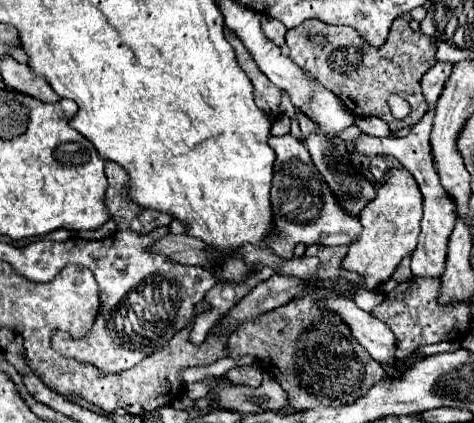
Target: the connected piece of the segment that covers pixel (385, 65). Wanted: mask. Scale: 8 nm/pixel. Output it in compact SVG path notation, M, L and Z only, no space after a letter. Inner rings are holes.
M405 18L393 20L393 28L379 48L371 46L351 26L331 26L321 20L307 20L297 28L291 28L285 40L293 62L307 68L327 90L341 98L355 116L377 116L385 120L393 132L413 128L425 116L427 102L421 94L421 76L437 62L433 60L437 46L423 32L413 32ZM309 32L325 32L325 36L329 36L329 44L325 48L315 48L309 44ZM389 94L399 94L411 104L409 118L397 120L391 116L387 106Z

